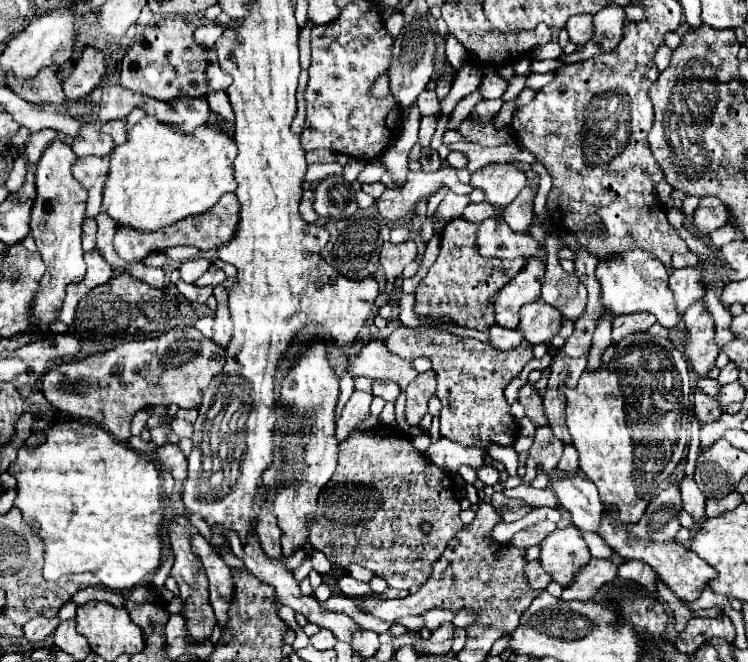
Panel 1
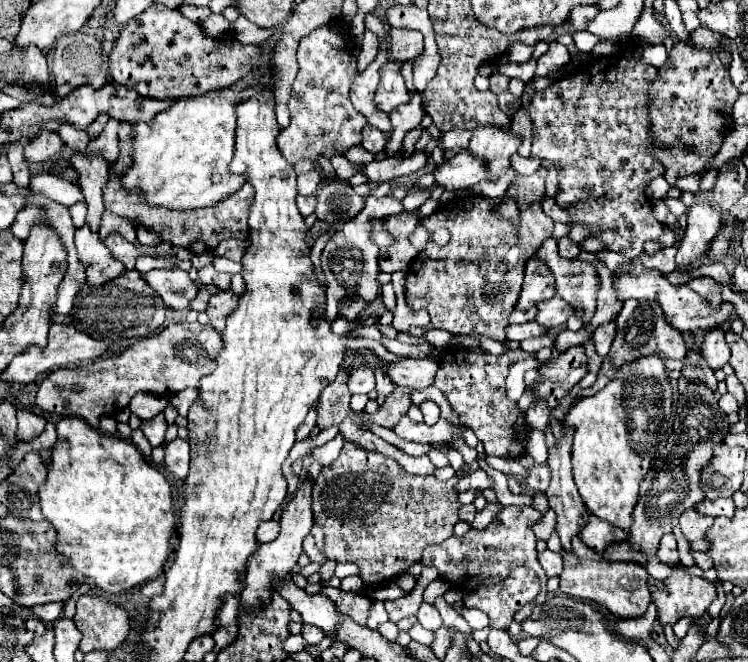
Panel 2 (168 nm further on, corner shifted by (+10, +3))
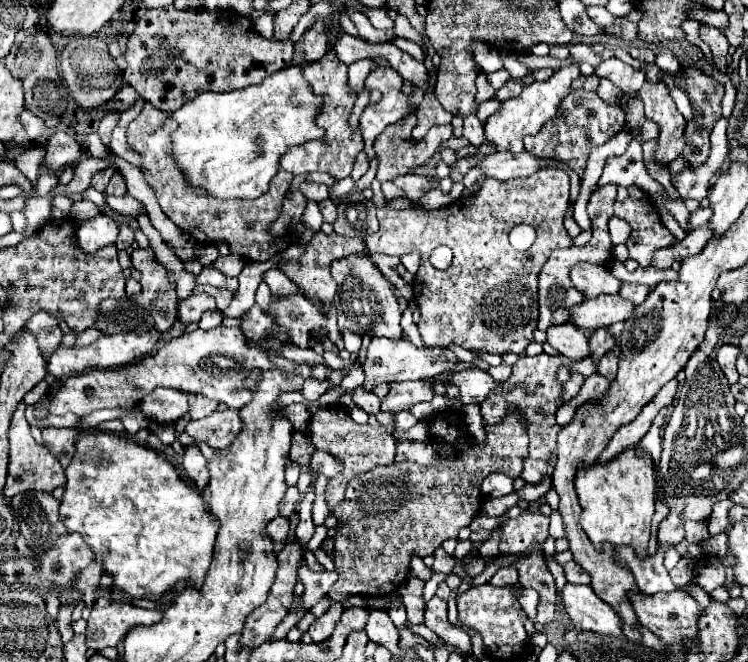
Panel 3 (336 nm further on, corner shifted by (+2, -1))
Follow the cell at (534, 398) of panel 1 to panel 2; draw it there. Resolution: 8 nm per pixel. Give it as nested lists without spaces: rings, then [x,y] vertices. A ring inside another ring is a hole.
[[[582,344],[568,348],[566,352],[558,354],[556,362],[550,362],[540,368],[542,380],[534,386],[534,398],[546,398],[548,406],[554,408],[568,390],[580,382],[586,374],[586,354]]]

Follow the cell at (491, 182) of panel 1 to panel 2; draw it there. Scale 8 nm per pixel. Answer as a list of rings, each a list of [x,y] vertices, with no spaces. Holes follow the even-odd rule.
[[[478,126],[474,128],[470,148],[482,156],[488,164],[492,176],[502,176],[510,170],[510,156],[518,152],[520,136],[516,136],[510,128],[492,128]]]

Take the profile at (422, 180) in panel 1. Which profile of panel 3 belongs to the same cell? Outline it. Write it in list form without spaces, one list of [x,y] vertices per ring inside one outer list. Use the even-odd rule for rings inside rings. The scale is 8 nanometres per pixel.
[[[494,152],[490,156],[480,158],[476,168],[480,168],[486,178],[506,182],[510,178],[530,176],[540,168],[540,160],[530,152],[522,152],[518,156],[510,152]]]

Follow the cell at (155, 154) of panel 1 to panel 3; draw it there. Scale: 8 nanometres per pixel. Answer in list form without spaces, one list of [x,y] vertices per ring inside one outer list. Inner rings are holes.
[[[290,66],[280,72],[274,72],[268,78],[264,78],[262,84],[248,86],[242,90],[202,92],[200,96],[196,96],[194,100],[186,102],[182,108],[170,114],[178,124],[178,128],[170,134],[170,138],[174,140],[172,158],[182,170],[184,180],[188,180],[192,188],[202,188],[206,196],[220,200],[258,198],[268,190],[268,182],[278,172],[278,160],[288,150],[288,146],[324,136],[324,130],[314,124],[320,104],[320,96],[314,96],[310,86],[304,82],[300,66]],[[256,138],[262,138],[264,154],[258,154]]]

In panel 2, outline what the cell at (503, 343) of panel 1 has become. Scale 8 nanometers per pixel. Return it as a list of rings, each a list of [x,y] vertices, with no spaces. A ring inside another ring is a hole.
[[[528,322],[528,324],[512,324],[508,326],[508,340],[524,340],[524,338],[532,338],[532,336],[542,336],[546,334],[548,328],[536,324],[536,322]]]

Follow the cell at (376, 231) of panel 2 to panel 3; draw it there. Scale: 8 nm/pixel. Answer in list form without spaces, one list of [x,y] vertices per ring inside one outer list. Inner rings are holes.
[[[540,168],[538,172],[534,172],[532,176],[528,178],[516,178],[516,180],[508,180],[508,182],[498,182],[498,180],[486,180],[484,186],[472,194],[472,196],[466,196],[466,198],[458,198],[454,200],[452,204],[444,206],[444,208],[438,208],[438,210],[432,210],[432,212],[420,212],[416,206],[414,208],[408,208],[408,210],[392,210],[392,208],[378,208],[378,222],[380,222],[380,228],[376,234],[368,236],[366,238],[366,246],[368,246],[368,252],[382,252],[382,254],[390,256],[403,256],[405,254],[412,253],[414,251],[422,254],[422,266],[416,274],[416,280],[414,280],[414,296],[416,296],[416,302],[418,302],[418,308],[420,308],[420,322],[418,322],[418,330],[420,330],[420,336],[422,340],[426,342],[426,346],[448,346],[450,342],[470,350],[470,348],[476,348],[476,350],[482,350],[482,352],[494,352],[494,354],[502,354],[502,352],[522,352],[530,342],[532,342],[532,332],[536,330],[536,322],[538,322],[538,272],[540,268],[544,266],[544,262],[548,260],[548,256],[552,254],[552,250],[556,248],[566,248],[570,246],[570,236],[568,232],[564,230],[564,214],[566,214],[566,206],[568,206],[568,200],[570,200],[570,176],[560,170],[560,168]],[[516,224],[532,224],[538,232],[538,238],[534,242],[532,248],[528,248],[526,252],[518,252],[518,250],[512,250],[510,242],[508,242],[508,232],[512,230],[512,226]],[[440,244],[446,244],[452,248],[454,252],[454,260],[450,264],[450,268],[446,270],[438,270],[430,264],[430,254],[436,246]]]

